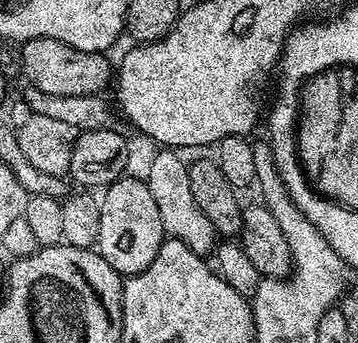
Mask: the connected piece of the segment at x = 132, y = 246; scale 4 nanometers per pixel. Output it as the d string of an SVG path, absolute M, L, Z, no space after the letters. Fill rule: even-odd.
M119 178L111 186L104 188L97 238L100 255L122 277L145 271L147 265L155 261L155 253L159 253L161 244L167 238L163 221L159 221L159 209L155 206L155 197L151 197L148 182L144 178L129 178Z

